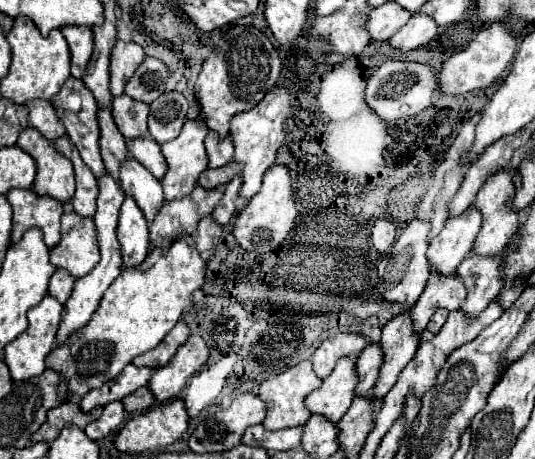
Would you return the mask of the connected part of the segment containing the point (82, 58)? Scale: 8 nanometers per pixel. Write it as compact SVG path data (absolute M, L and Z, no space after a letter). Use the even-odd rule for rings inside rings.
M63 25L61 33L71 51L71 75L81 79L83 69L87 69L87 61L91 59L91 29L85 25Z

